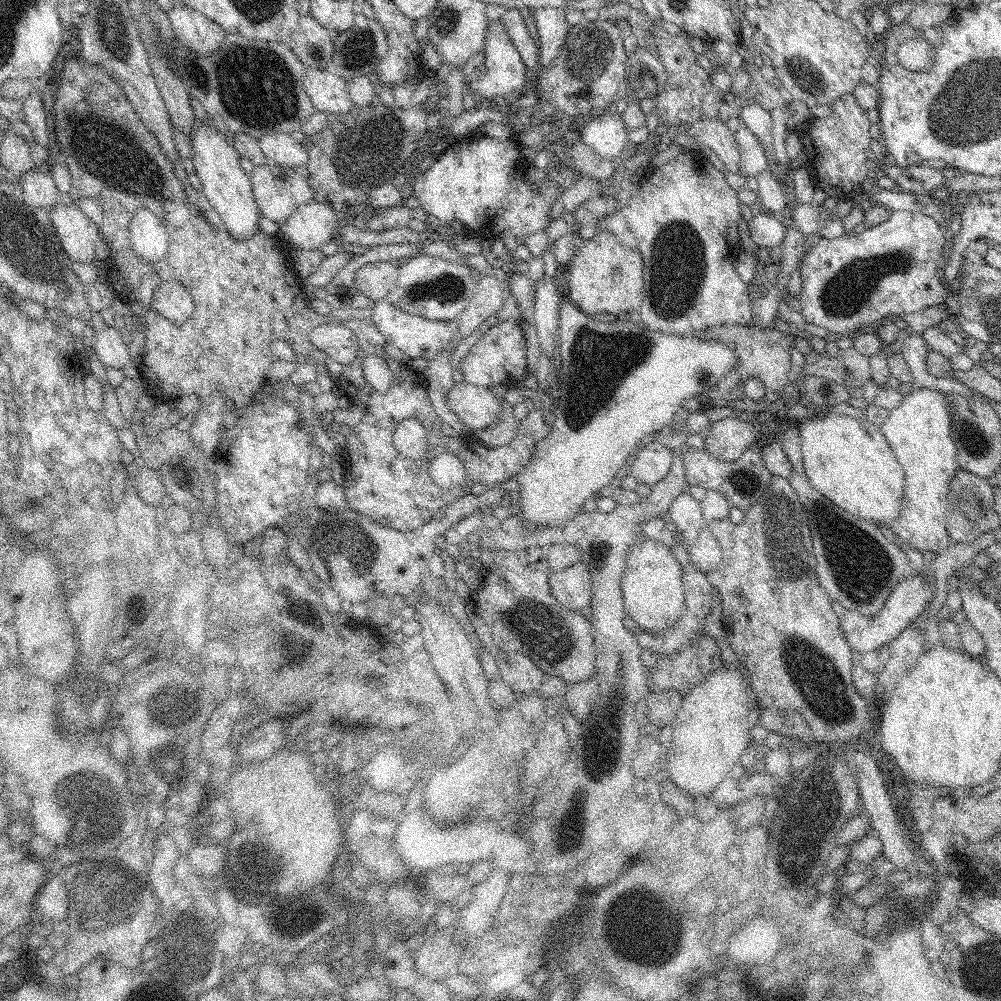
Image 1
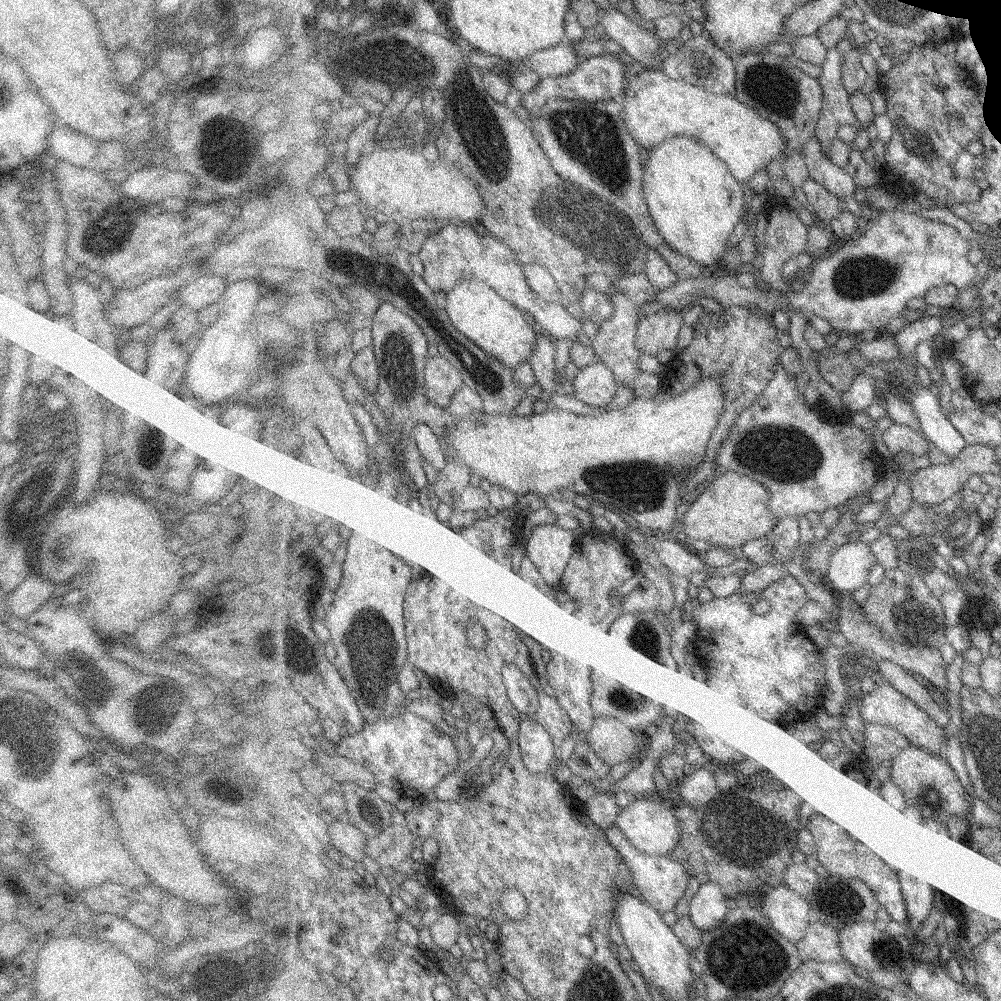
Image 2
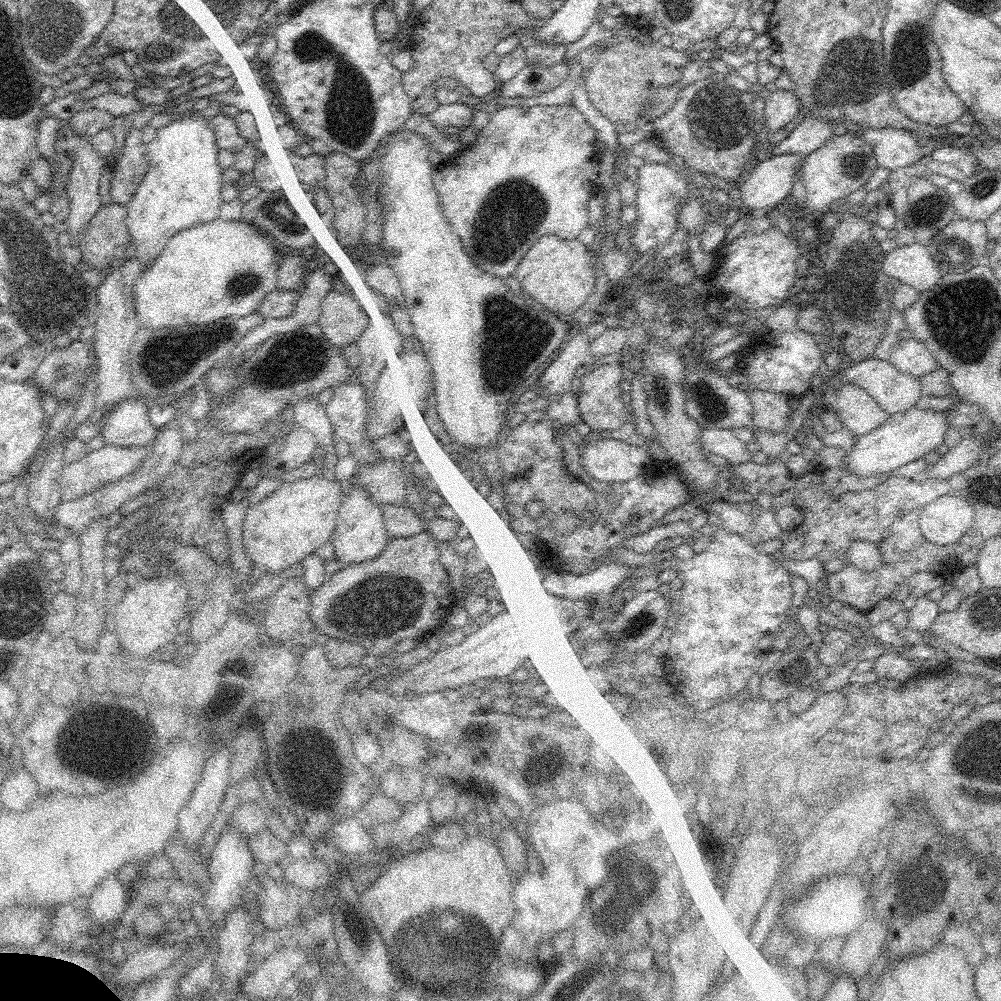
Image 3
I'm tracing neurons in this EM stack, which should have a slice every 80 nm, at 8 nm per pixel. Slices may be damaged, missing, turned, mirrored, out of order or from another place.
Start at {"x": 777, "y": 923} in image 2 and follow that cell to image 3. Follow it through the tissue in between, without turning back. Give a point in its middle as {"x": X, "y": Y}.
{"x": 914, "y": 265}

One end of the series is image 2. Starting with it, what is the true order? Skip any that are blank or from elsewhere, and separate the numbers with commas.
2, 1, 3

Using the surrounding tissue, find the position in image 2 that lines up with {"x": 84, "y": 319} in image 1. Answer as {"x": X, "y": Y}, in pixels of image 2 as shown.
{"x": 454, "y": 972}

